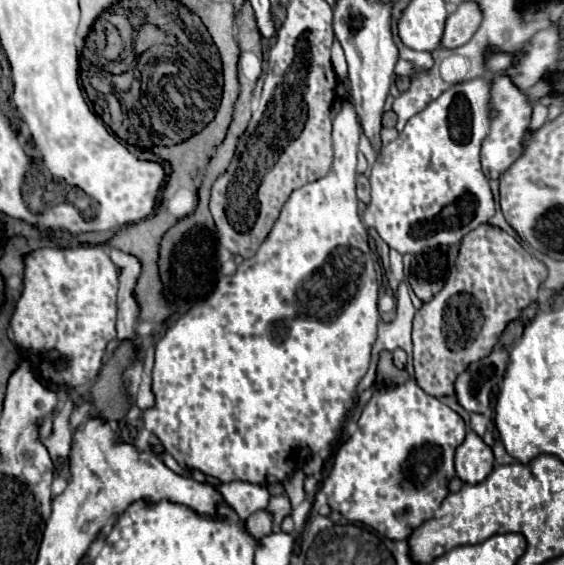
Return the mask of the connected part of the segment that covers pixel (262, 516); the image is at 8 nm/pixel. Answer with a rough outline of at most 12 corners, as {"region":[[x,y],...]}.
{"region":[[257,511],[247,519],[253,537],[273,531],[273,513]]}

